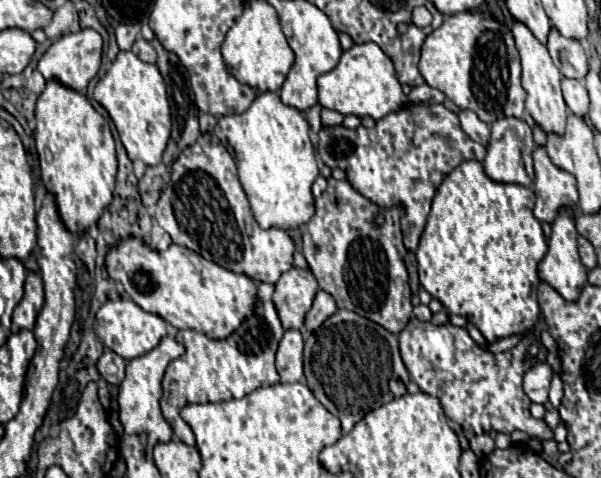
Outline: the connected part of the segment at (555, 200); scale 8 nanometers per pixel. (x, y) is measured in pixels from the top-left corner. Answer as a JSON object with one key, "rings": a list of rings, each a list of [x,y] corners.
{"rings":[[[535,146],[533,162],[535,162],[533,192],[537,196],[533,214],[541,222],[551,222],[555,220],[555,212],[559,210],[559,204],[577,206],[575,176],[563,168],[557,168],[547,156],[543,146]]]}

